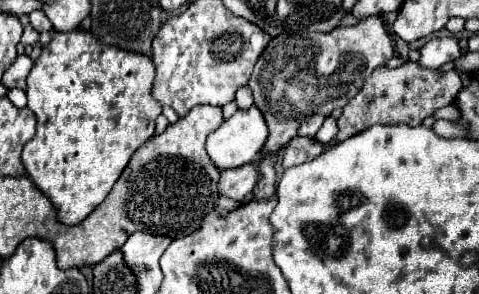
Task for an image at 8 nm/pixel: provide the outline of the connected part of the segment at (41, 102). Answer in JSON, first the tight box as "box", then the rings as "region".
{"box":[21,28,161,226],"region":[[[81,28],[71,32],[53,30],[49,44],[43,46],[41,56],[27,76],[27,106],[37,116],[37,134],[25,144],[21,158],[33,184],[55,204],[63,224],[73,226],[85,220],[109,194],[133,152],[155,134],[155,120],[161,114],[161,106],[151,98],[153,74],[151,56],[95,42],[95,36]]]}

